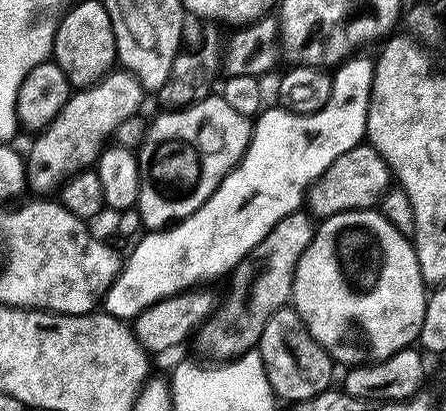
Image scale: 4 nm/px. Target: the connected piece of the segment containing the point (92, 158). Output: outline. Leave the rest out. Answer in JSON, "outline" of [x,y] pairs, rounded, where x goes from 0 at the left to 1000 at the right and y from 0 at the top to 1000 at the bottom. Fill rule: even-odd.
{"outline":[[[274,168],[251,170],[247,178],[233,182],[231,190],[224,192],[220,202],[211,202],[211,207],[204,212],[191,212],[170,219],[166,229],[161,229],[157,238],[152,238],[150,253],[146,253],[146,258],[141,258],[141,263],[137,265],[137,275],[128,280],[123,292],[119,292],[119,297],[110,302],[110,307],[99,309],[94,319],[85,321],[85,326],[81,326],[76,336],[72,336],[78,341],[72,343],[70,360],[65,360],[63,367],[56,367],[56,394],[61,401],[61,465],[70,470],[74,470],[74,465],[81,465],[81,470],[87,472],[81,477],[87,479],[121,477],[114,472],[119,472],[121,465],[126,472],[126,467],[130,467],[135,457],[141,455],[143,448],[157,443],[157,438],[166,433],[168,426],[179,426],[184,416],[211,409],[215,399],[220,399],[222,377],[231,370],[235,350],[242,345],[242,341],[247,341],[240,336],[244,336],[247,328],[253,326],[256,319],[262,316],[265,309],[271,307],[274,299],[280,297],[283,290],[289,287],[291,280],[298,277],[300,270],[307,268],[309,260],[318,255],[321,238],[325,238],[325,224],[321,219],[321,212],[314,209],[312,200],[305,197],[303,190],[294,185],[289,175]]]}

